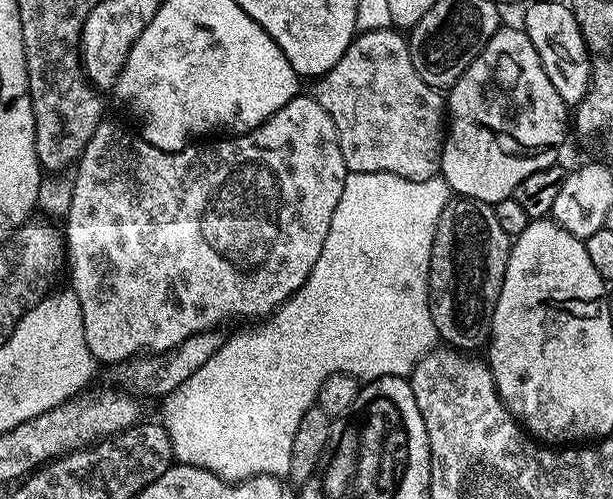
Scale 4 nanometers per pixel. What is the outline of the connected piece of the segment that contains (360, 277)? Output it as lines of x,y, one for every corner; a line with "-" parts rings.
349,173
342,187
342,199
338,199
338,207
334,207
334,215
330,219
330,231
326,235
326,243
322,243
322,255
318,255
318,263
310,271
306,283
298,287
293,297
287,297
281,305
277,305
267,317
263,318
253,329
244,329
241,333
229,336
182,387
163,398
164,430
170,435
173,458
181,465
202,467
223,481
244,481
247,477
279,477
287,478
290,471
290,446
294,443
294,431
298,431
298,423
308,409
316,405
316,396
322,383
335,373
349,373
352,377
365,382
377,381
380,377
407,378
414,367
426,354
431,353
438,345
438,334
434,327
434,319
428,302
428,264
430,251
434,243
434,235
438,227
438,219
450,200
450,190
443,177
437,175
430,179
415,181
402,179
389,173

